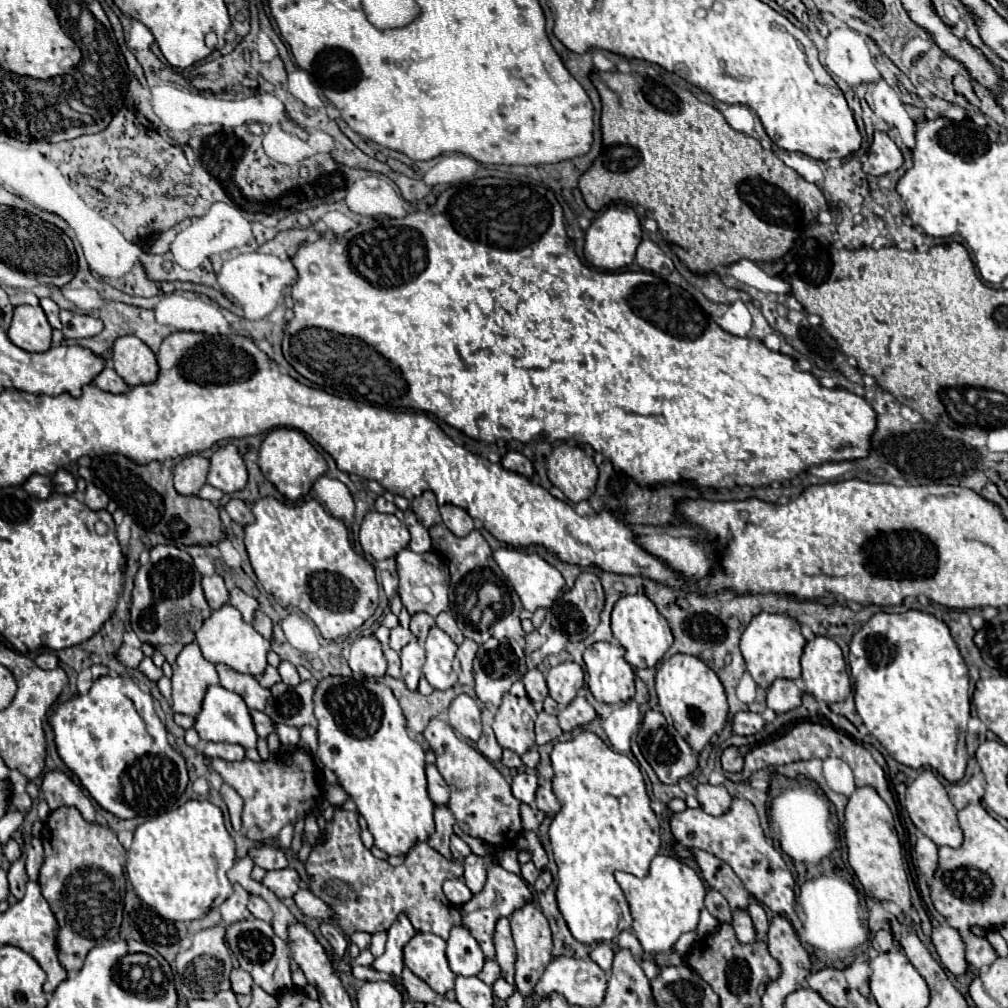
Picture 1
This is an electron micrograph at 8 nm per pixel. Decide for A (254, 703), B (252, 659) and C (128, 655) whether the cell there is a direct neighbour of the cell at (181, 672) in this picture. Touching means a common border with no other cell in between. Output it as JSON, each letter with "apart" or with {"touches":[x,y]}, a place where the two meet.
{"A":{"touches":[217,673]},"B":{"touches":[202,655]},"C":"apart"}

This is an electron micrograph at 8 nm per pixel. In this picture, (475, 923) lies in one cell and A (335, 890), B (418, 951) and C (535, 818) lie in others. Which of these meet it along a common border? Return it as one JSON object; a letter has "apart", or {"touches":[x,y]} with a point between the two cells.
{"A":{"touches":[461,915]},"B":"apart","C":"apart"}

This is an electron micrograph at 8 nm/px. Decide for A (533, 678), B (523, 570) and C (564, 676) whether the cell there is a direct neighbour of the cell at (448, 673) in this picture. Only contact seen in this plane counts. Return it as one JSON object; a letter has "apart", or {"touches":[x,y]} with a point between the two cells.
{"A":"apart","B":"apart","C":"apart"}

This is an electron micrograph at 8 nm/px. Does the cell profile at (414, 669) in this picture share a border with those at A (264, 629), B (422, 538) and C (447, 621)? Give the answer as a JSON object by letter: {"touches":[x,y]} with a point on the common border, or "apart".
{"A":"apart","B":"apart","C":"apart"}

